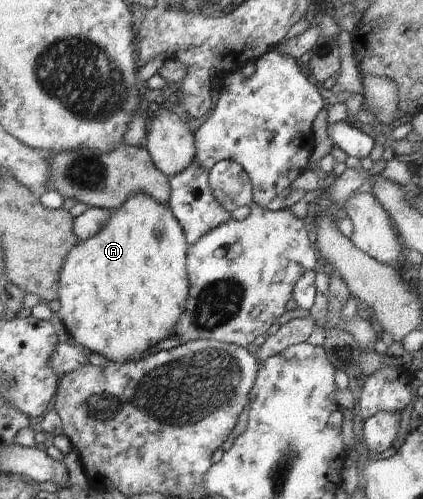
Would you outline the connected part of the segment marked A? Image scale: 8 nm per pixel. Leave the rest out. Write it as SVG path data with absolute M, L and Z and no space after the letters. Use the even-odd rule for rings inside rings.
M135 193L127 199L127 203L123 203L123 207L119 207L117 211L112 212L111 217L107 219L107 223L103 225L103 229L87 239L87 241L80 241L67 253L63 267L59 274L58 294L59 299L55 304L58 310L61 323L65 327L67 333L73 337L76 345L91 351L91 353L98 353L105 357L109 362L115 363L129 363L143 359L149 356L149 350L155 347L161 341L165 341L168 337L175 334L175 325L183 313L185 301L189 297L189 273L187 273L187 240L181 227L181 224L175 217L169 204L163 205L155 199L151 199L151 195L143 195L143 193Z

